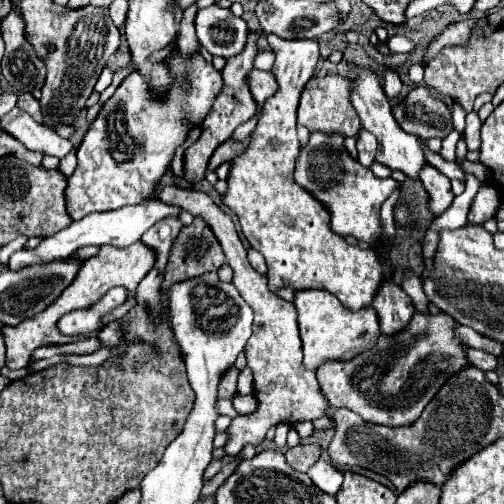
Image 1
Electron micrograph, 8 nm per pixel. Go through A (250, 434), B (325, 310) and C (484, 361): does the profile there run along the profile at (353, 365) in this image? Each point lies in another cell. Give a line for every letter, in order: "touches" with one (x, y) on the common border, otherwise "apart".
A: touches (328, 402)
B: touches (353, 357)
C: touches (467, 357)

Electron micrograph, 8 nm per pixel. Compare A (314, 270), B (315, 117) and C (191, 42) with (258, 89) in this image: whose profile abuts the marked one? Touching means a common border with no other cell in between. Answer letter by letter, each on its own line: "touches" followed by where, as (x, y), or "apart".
A: touches (277, 87)
B: apart
C: apart

